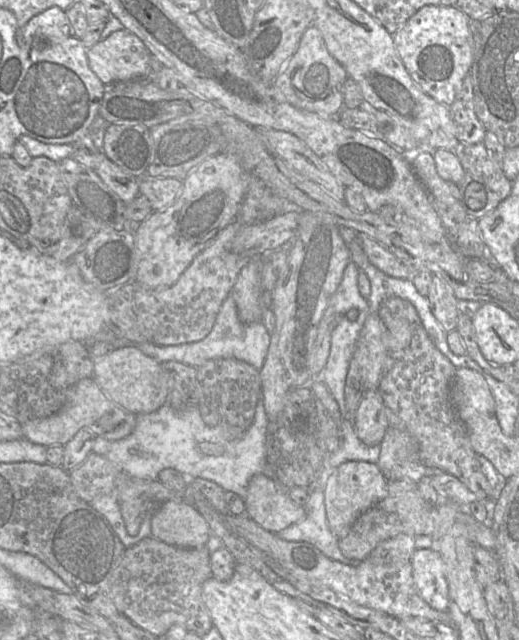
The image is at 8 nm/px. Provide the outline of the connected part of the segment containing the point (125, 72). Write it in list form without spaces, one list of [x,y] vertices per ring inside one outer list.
[[[126,28],[88,48],[87,57],[91,70],[104,84],[143,78],[152,58],[144,42]]]

